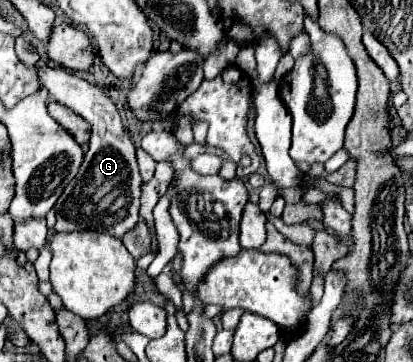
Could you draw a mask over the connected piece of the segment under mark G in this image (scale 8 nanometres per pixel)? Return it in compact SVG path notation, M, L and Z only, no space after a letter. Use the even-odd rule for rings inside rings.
M40 64L36 68L40 84L50 92L50 96L60 102L62 106L74 110L92 126L92 136L88 142L88 150L84 154L84 162L70 182L62 196L58 198L56 210L56 232L74 232L74 230L94 230L112 234L122 238L124 232L136 226L138 222L138 208L140 208L140 170L136 162L136 148L122 126L120 114L114 102L94 84L82 80L62 68L50 68Z

